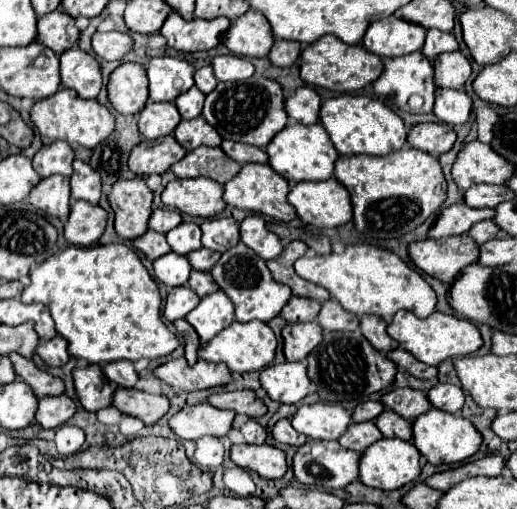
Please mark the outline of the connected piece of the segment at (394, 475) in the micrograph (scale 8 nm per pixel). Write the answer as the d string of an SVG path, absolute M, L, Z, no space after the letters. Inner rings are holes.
M381 438L361 454L361 482L379 490L397 490L421 474L419 452L413 442ZM397 486L397 488L385 488Z

